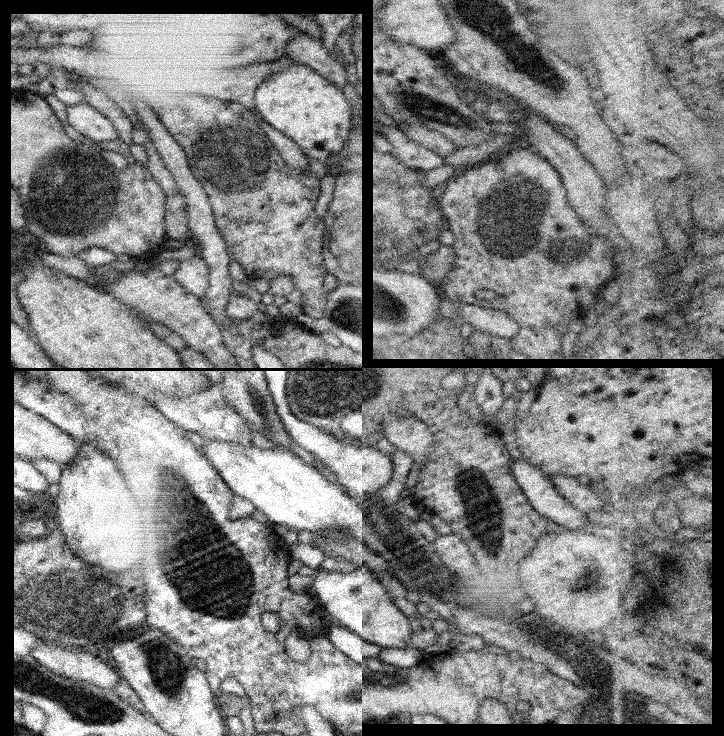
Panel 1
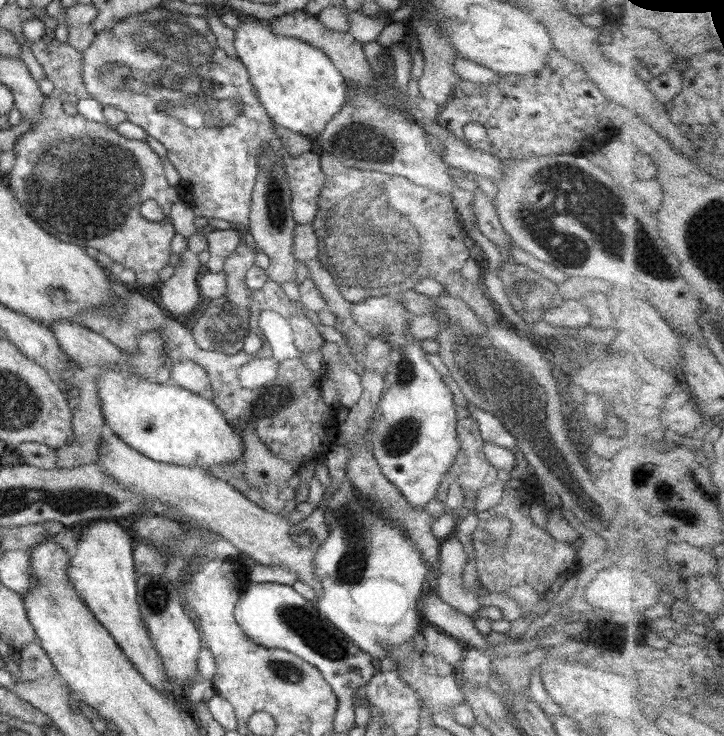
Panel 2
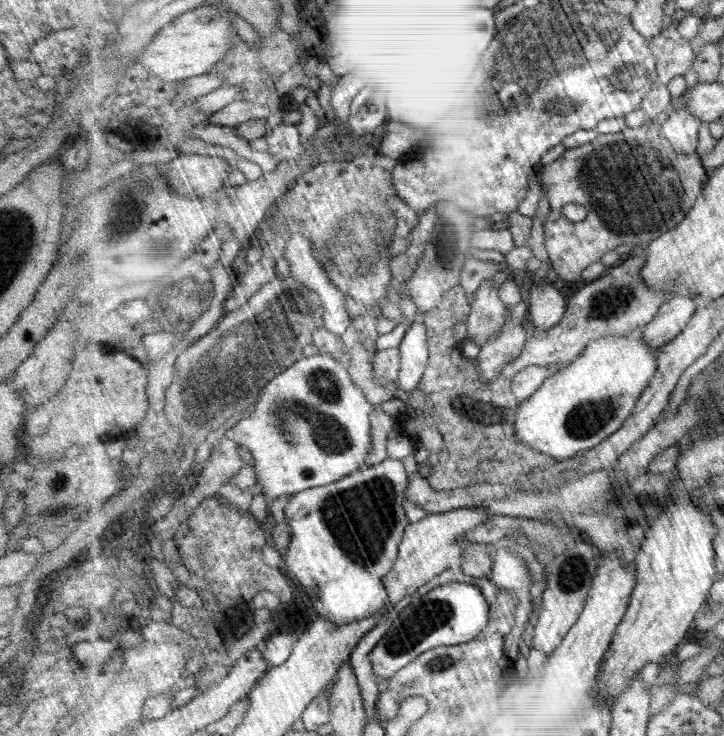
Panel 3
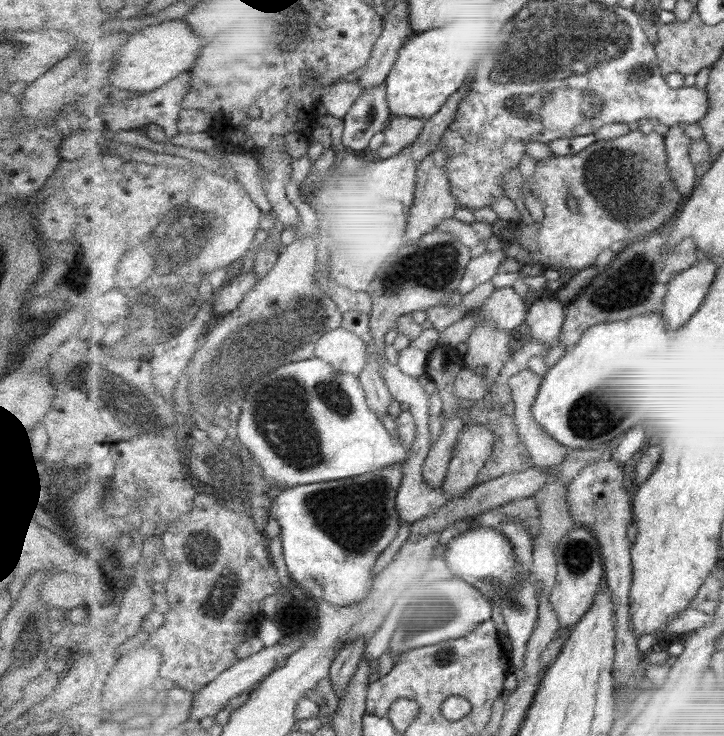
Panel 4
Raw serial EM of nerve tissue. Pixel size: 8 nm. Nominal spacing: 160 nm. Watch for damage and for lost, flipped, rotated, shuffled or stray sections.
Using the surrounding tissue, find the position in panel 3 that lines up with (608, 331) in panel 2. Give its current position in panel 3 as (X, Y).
(115, 331)

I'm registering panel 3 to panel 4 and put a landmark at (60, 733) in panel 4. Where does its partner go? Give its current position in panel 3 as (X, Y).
(60, 733)

